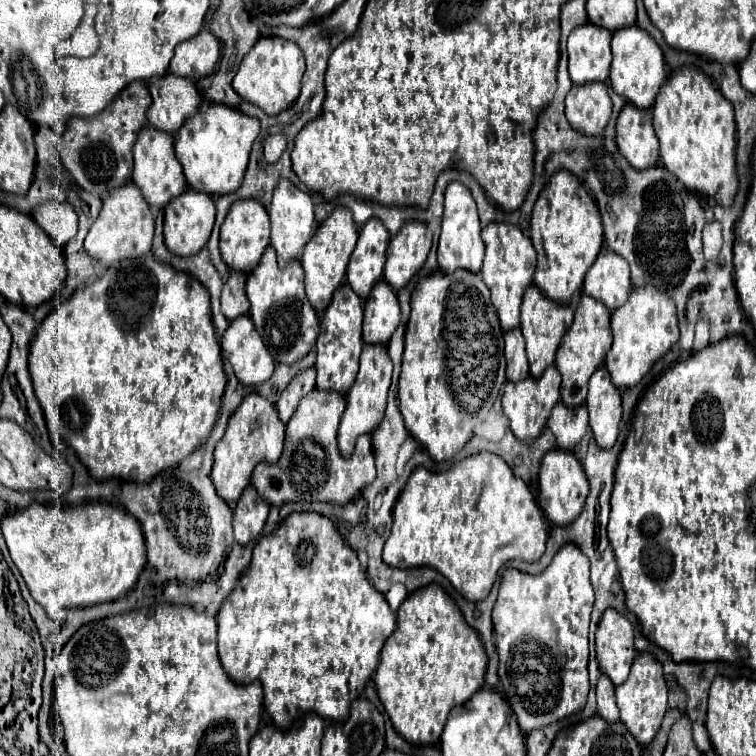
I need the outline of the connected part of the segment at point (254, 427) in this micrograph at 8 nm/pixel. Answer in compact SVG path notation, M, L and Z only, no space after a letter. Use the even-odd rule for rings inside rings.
M248 394L238 406L238 410L232 414L228 428L222 436L222 440L216 444L214 450L214 466L212 466L212 484L216 488L216 494L224 498L224 502L234 504L242 490L250 484L250 474L258 462L276 462L282 454L284 446L284 424L278 418L276 406L270 404L260 394Z

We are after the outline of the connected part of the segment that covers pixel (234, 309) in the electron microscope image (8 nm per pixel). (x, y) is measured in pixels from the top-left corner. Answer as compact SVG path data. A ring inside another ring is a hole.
M232 272L228 282L224 284L220 304L222 304L222 314L228 320L244 316L250 310L250 302L246 298L244 286L246 286L246 274L244 272Z

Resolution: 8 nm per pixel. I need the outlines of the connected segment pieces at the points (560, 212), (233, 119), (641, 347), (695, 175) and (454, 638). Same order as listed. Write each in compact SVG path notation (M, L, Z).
M558 170L540 192L530 220L530 240L538 252L534 284L542 290L542 294L554 298L554 302L568 304L574 292L582 288L588 268L594 264L604 246L600 210L582 182L568 170Z
M222 104L202 106L202 110L194 118L188 118L182 130L178 130L174 144L176 158L182 164L188 186L212 196L222 196L238 190L248 166L250 148L258 138L258 132L258 118L246 116L244 112Z
M644 286L630 292L626 304L612 312L610 330L614 336L614 344L606 356L606 368L610 370L610 378L614 386L620 390L636 386L642 376L660 360L676 342L678 342L678 318L674 302L654 286Z
M682 66L662 86L652 108L652 124L660 142L662 166L686 190L710 196L720 206L732 206L740 186L736 172L734 108L714 88L710 78L694 66Z
M428 584L412 592L402 602L396 618L398 618L398 626L382 648L380 664L374 674L374 684L378 690L380 702L394 724L394 730L404 740L416 746L434 746L440 742L450 710L466 702L476 690L482 688L486 662L488 662L486 650L478 634L462 618L462 612L454 604L454 600L436 584Z

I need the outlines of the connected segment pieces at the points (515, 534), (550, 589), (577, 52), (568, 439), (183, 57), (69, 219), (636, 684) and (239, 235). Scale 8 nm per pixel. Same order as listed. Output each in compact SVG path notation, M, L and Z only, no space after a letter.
M482 452L456 462L446 472L436 474L422 466L412 472L394 506L394 524L386 540L382 560L390 568L434 568L444 574L466 600L478 602L490 594L498 570L508 560L538 562L546 550L546 538L548 528L546 522L542 526L542 510L536 504L530 488L524 484L524 480L512 474L510 466L500 456Z
M566 544L552 564L538 576L518 570L502 574L498 600L494 604L494 644L498 646L502 694L510 702L524 734L554 724L574 712L580 712L588 700L588 624L594 604L590 582L590 562L574 544Z
M584 24L570 32L568 38L568 70L574 84L606 82L610 70L610 38L612 32Z
M558 402L548 418L548 428L556 436L556 446L560 450L574 450L588 430L588 410L586 406L568 408Z
M202 30L194 38L176 46L168 72L178 74L182 78L194 78L194 82L198 82L200 78L212 74L218 58L220 58L218 38L212 32Z
M46 202L34 210L32 218L38 222L38 226L42 226L42 230L54 240L58 248L64 248L66 242L78 232L78 216L70 204Z
M640 652L636 656L628 680L616 686L616 702L620 708L620 720L634 734L634 738L638 738L640 744L650 744L656 732L660 730L664 712L668 708L666 676L662 672L662 664L650 652Z
M238 200L232 204L222 230L220 230L220 254L228 268L244 270L246 274L258 266L260 256L264 254L266 246L270 244L270 218L262 204L254 200Z

